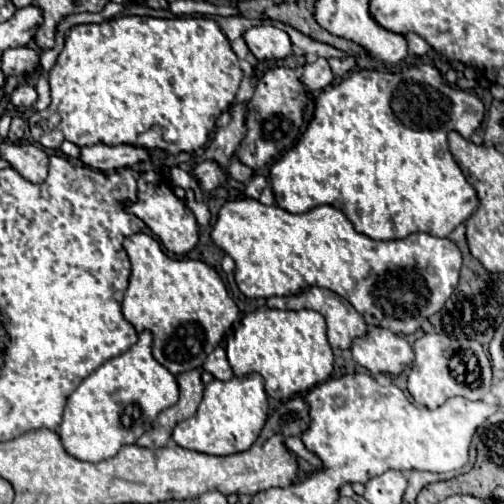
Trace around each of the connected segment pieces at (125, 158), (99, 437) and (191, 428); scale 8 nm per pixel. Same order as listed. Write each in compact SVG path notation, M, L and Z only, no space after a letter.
M95 144L81 150L81 162L95 170L111 170L123 166L135 166L137 162L145 162L151 156L147 148L119 144L119 146L103 146Z
M141 332L137 344L101 364L71 392L59 426L61 442L71 456L87 462L113 458L123 446L135 444L161 410L175 406L179 400L177 378L153 358L151 342L153 334Z
M259 374L231 378L229 382L211 380L205 386L205 394L197 408L197 414L175 426L173 440L189 450L227 456L247 450L257 440L265 420L267 420L267 394L263 388L263 378Z

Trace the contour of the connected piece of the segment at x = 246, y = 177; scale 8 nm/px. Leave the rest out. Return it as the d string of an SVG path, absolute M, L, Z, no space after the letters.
M233 154L233 158L231 158L231 162L229 162L227 170L229 170L229 176L231 176L231 178L235 178L237 182L249 182L249 180L251 180L251 176L253 176L253 170L251 170L249 166L241 164L241 162L239 162L239 158L237 158L237 154Z

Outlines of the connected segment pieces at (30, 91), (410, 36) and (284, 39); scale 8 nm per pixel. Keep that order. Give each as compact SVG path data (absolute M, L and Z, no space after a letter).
M21 84L11 94L11 102L15 106L31 106L31 104L35 104L35 100L37 100L37 92L31 84Z
M407 32L407 34L403 34L403 36L405 36L405 40L407 40L407 48L409 48L411 54L415 54L415 56L423 56L423 54L427 54L427 52L431 50L431 46L429 46L423 38L419 38L417 34Z
M255 26L247 30L245 42L257 60L283 60L293 54L289 34L275 26Z

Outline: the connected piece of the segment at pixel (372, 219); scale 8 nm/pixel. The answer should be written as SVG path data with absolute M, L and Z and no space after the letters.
M421 64L421 66L411 66L405 74L393 74L393 72L379 72L379 70L355 70L349 78L345 78L343 82L335 84L335 86L327 86L317 98L315 98L315 112L313 112L313 118L311 122L307 124L307 130L305 134L301 136L301 140L297 142L297 146L289 148L273 166L271 166L271 172L269 172L269 184L273 188L273 194L275 194L275 200L277 200L277 206L287 210L287 212L293 212L293 214L301 214L301 212L307 212L315 206L321 206L321 204L331 204L339 210L343 210L343 214L351 220L351 224L355 226L355 230L359 234L365 234L373 240L397 240L397 238L405 238L413 232L427 232L431 236L449 236L461 222L465 222L475 206L477 206L477 194L473 190L473 186L465 180L461 168L457 166L457 162L453 162L453 156L447 148L447 132L451 130L457 130L461 136L465 138L471 138L471 134L475 130L479 130L481 122L483 122L483 116L485 116L485 108L483 108L483 102L471 94L471 92L465 92L465 90L457 90L457 88L451 88L451 86L445 86L443 84L443 78L441 74L429 66L429 64Z

